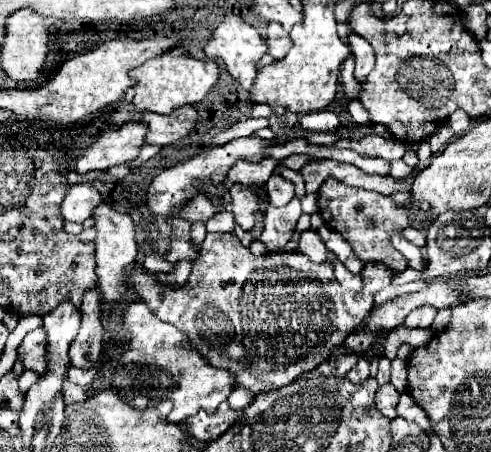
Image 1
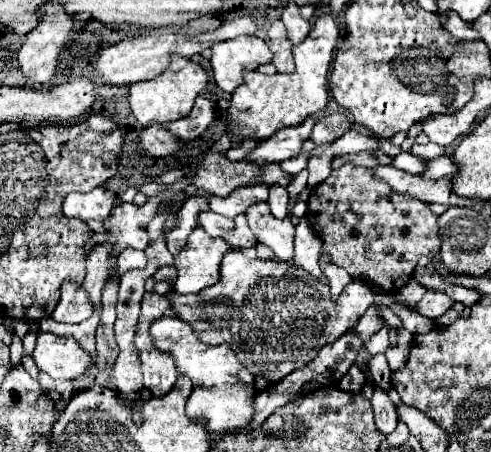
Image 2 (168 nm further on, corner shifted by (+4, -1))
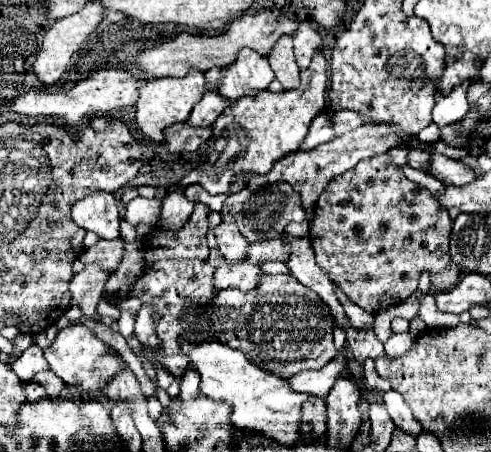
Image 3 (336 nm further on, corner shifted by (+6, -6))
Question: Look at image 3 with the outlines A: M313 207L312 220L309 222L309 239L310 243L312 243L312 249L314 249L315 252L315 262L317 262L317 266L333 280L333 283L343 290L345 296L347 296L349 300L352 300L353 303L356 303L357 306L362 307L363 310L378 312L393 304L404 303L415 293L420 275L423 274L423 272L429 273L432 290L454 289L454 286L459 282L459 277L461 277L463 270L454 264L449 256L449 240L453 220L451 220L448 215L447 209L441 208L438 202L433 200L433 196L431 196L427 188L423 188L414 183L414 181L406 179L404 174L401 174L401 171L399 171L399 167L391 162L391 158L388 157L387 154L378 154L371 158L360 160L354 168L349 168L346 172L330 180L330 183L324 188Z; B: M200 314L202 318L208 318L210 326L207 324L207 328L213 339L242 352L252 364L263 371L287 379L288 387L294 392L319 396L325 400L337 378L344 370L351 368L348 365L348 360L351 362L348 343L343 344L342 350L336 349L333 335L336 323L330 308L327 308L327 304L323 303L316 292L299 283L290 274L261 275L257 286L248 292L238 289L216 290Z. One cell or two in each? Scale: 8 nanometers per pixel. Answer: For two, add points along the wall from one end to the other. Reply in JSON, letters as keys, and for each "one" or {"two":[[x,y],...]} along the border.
{"A":"one","B":{"two":[[338,351],[324,366],[312,371],[299,371],[286,378]]}}

